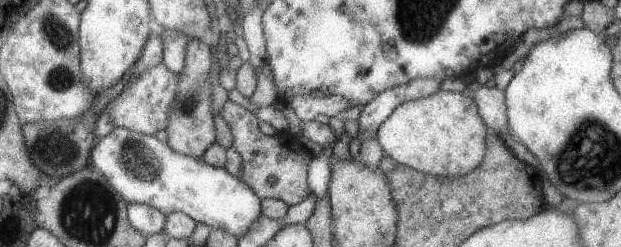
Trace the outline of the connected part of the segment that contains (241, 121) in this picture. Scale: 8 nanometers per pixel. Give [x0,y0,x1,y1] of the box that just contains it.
[219,100,311,208]

